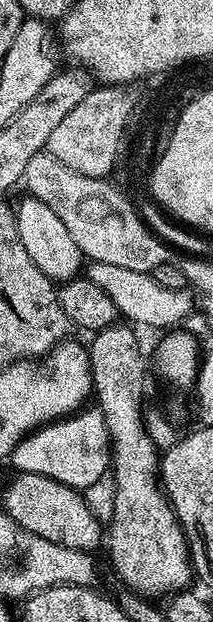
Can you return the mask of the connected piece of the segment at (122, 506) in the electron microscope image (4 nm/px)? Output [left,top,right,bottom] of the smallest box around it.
[87,324,195,600]

